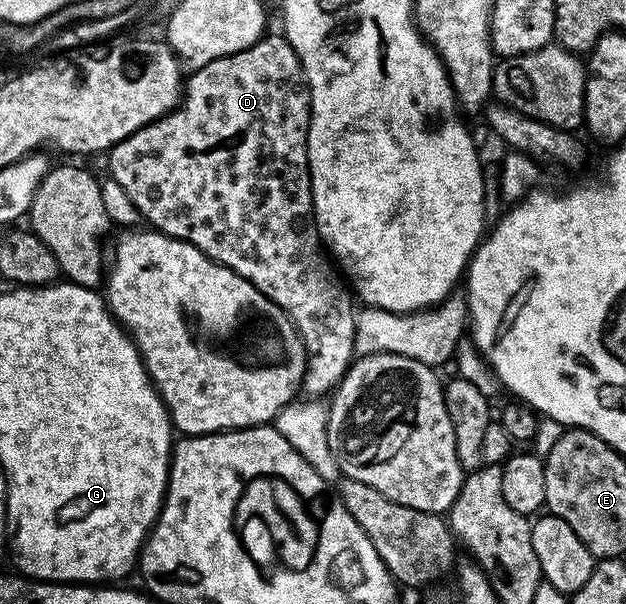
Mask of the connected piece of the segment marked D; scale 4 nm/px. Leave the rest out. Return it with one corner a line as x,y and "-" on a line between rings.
270,33
259,39
256,45
252,45
240,53
220,57
208,65
197,68
191,75
194,76
191,79
189,76
185,80
184,94
173,111
161,115
156,121
144,125
139,131
124,137
124,141
120,141
110,148
108,152
110,175
122,186
123,193
134,202
135,209
150,222
147,224
153,230
160,231
163,235
171,235
174,239
183,239
185,243
191,243
193,247
203,251
208,258
232,269
240,277
247,279
253,287
260,289
260,293
264,293
264,297
268,297
276,305
280,305
283,313
294,322
294,328
298,330
298,336
306,346
306,375
302,379
301,390
307,391
305,394
310,397
321,396
323,394
321,391
328,390
327,392
329,392
331,388
342,382
355,358
354,320
356,306
354,307
355,300
352,298
343,276
336,270
331,256
318,235
318,226
314,220
314,202
310,188
311,170
308,165
310,151
306,148
308,129
310,128
310,92
306,85
306,79
302,76
302,63
298,60
298,55
291,43
286,42
281,34

